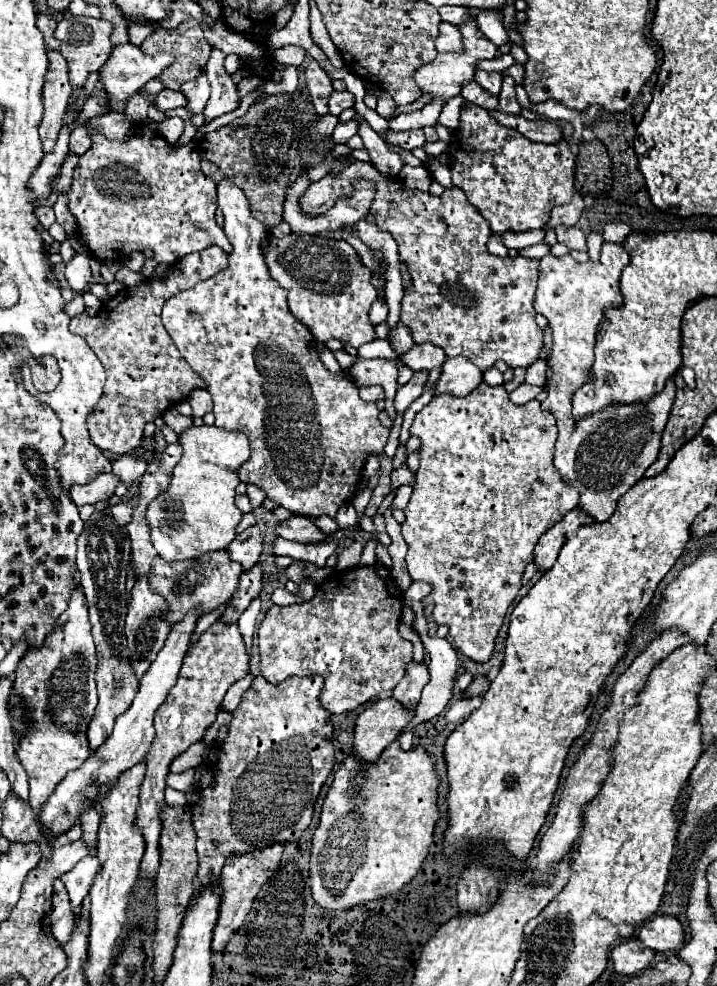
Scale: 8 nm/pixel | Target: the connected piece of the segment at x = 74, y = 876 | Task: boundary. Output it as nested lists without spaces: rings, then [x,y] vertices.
[[[85,856],[71,872],[61,876],[61,880],[69,892],[73,908],[81,906],[81,902],[85,900],[85,896],[93,884],[93,878],[97,874],[97,868],[99,868],[97,856]]]

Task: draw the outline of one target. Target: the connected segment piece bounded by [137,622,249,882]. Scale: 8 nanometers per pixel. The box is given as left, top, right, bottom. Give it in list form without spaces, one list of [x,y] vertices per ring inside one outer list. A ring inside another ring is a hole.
[[[215,622],[189,650],[189,656],[185,656],[183,660],[177,684],[169,690],[165,704],[161,704],[161,708],[155,712],[157,736],[145,756],[147,774],[141,786],[141,804],[137,808],[137,826],[147,842],[139,870],[143,874],[143,880],[147,882],[155,880],[161,864],[159,858],[159,840],[163,824],[161,810],[167,806],[163,792],[165,792],[165,776],[169,774],[169,764],[179,754],[183,754],[193,742],[203,738],[205,728],[215,722],[215,716],[221,710],[221,702],[227,688],[239,678],[243,678],[247,672],[249,672],[249,652],[245,648],[243,636],[237,630],[237,624]]]

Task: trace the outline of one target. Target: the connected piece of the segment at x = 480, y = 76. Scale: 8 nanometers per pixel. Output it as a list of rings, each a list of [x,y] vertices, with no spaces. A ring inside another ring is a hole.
[[[477,70],[475,72],[475,82],[481,86],[481,88],[485,88],[489,94],[499,94],[499,90],[501,90],[501,74],[499,72],[483,72],[483,70]]]

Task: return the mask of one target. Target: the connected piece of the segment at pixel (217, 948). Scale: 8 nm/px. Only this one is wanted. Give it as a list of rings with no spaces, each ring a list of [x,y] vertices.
[[[273,844],[265,850],[257,850],[257,852],[249,852],[243,856],[233,856],[233,860],[227,860],[219,880],[217,880],[217,894],[219,894],[219,918],[217,924],[213,928],[213,954],[221,952],[225,948],[225,944],[233,938],[233,934],[241,928],[245,916],[251,910],[251,904],[257,896],[257,892],[261,890],[261,886],[273,876],[275,868],[281,862],[281,854],[283,854],[283,844]]]

